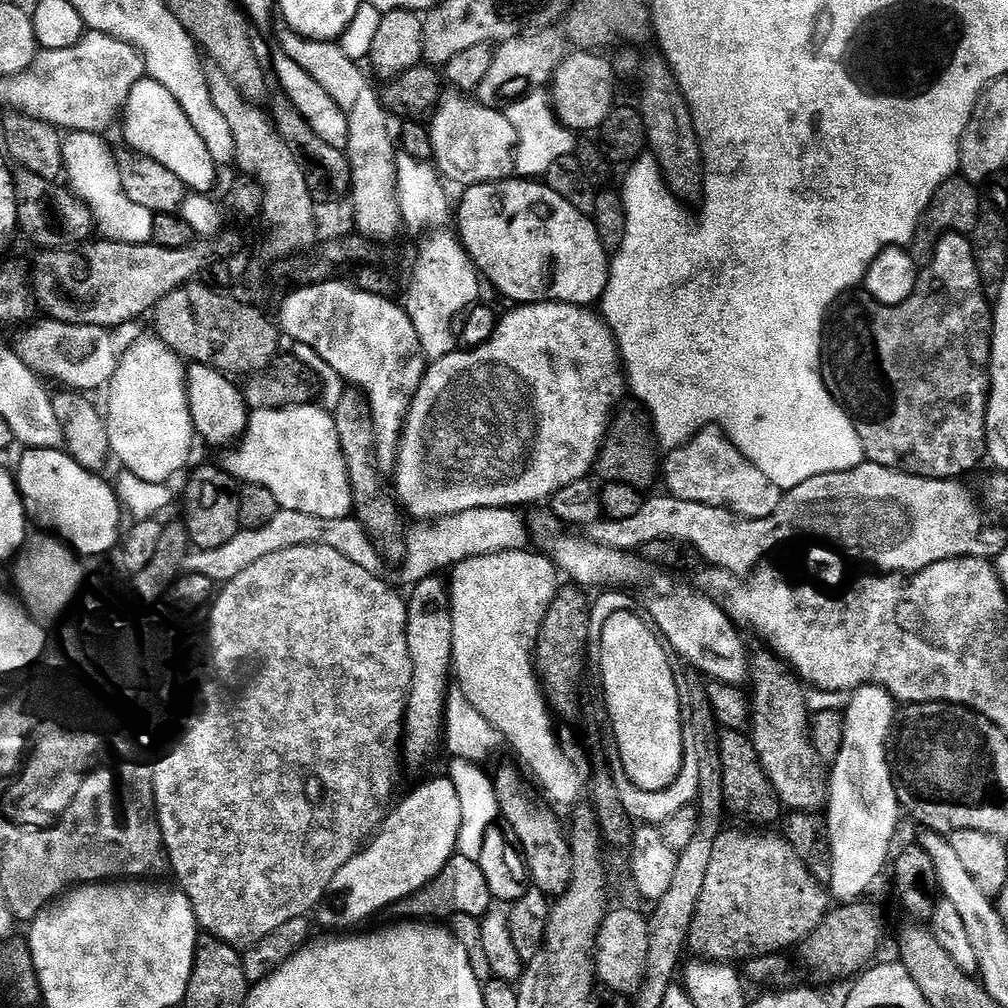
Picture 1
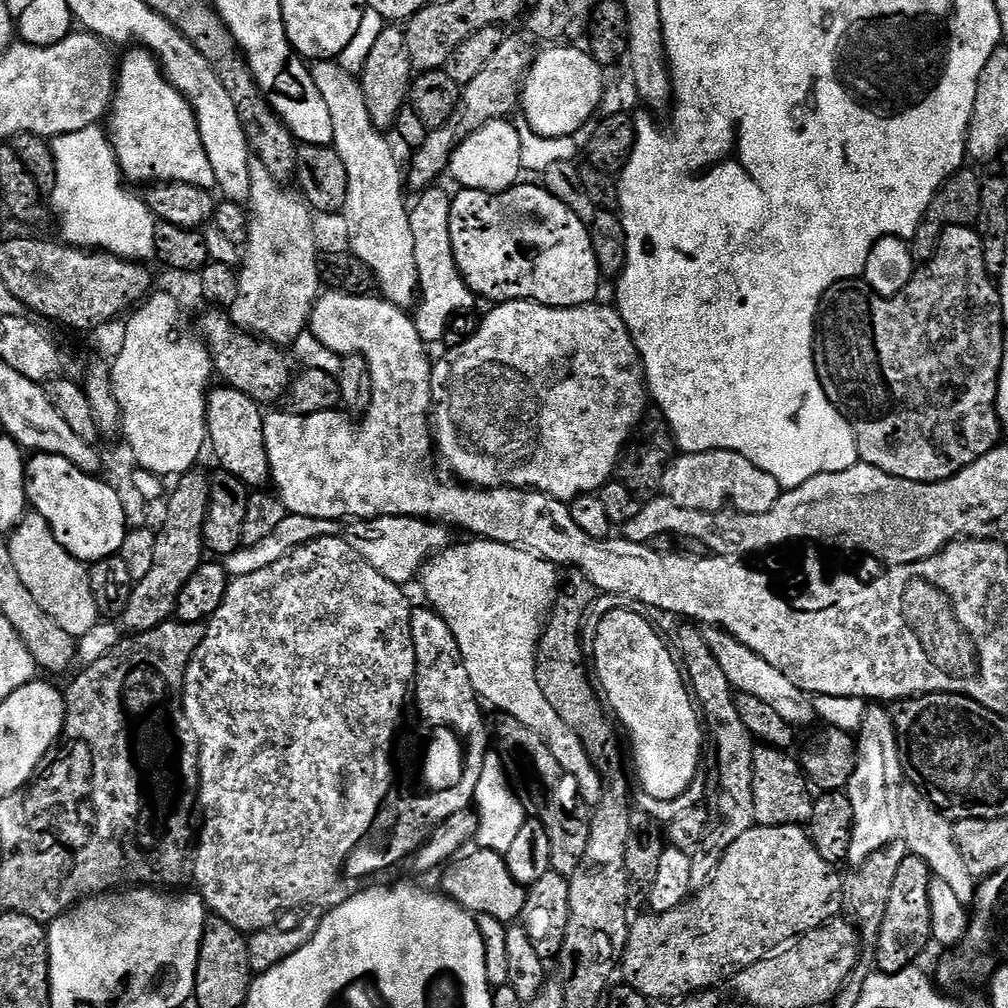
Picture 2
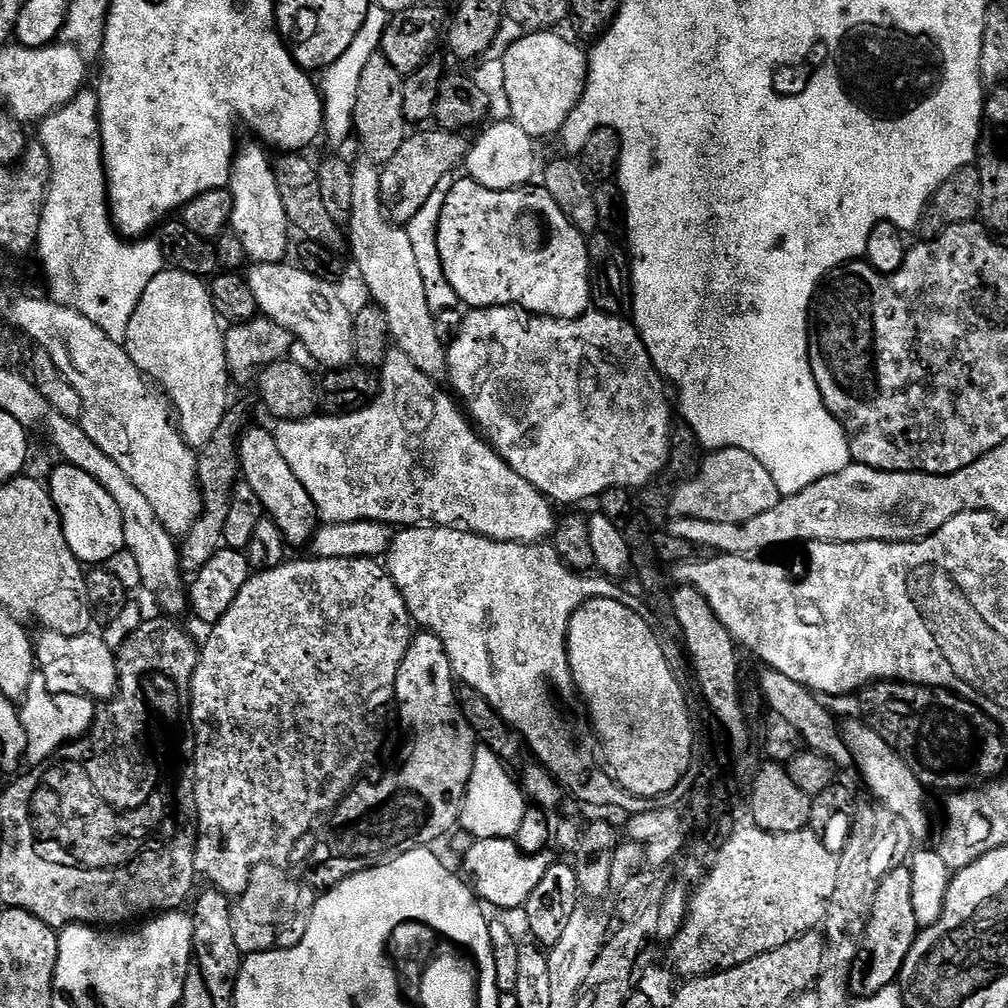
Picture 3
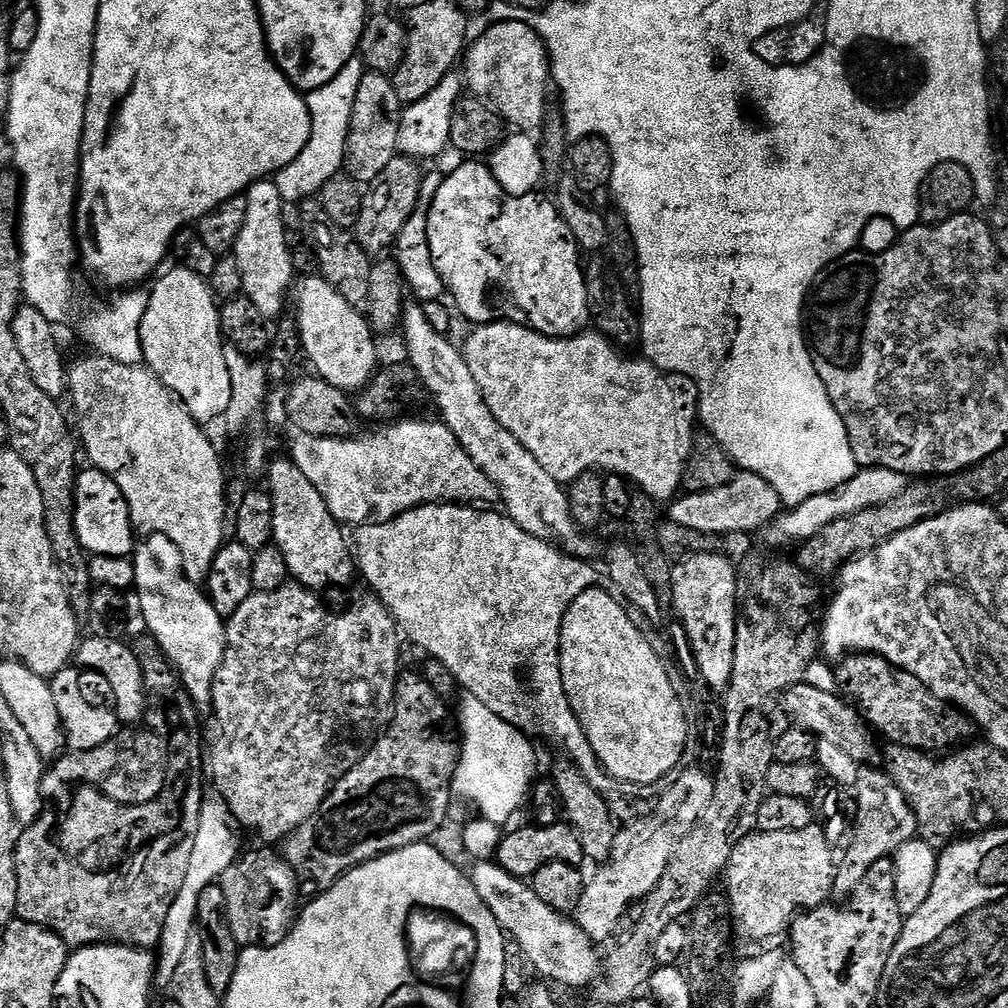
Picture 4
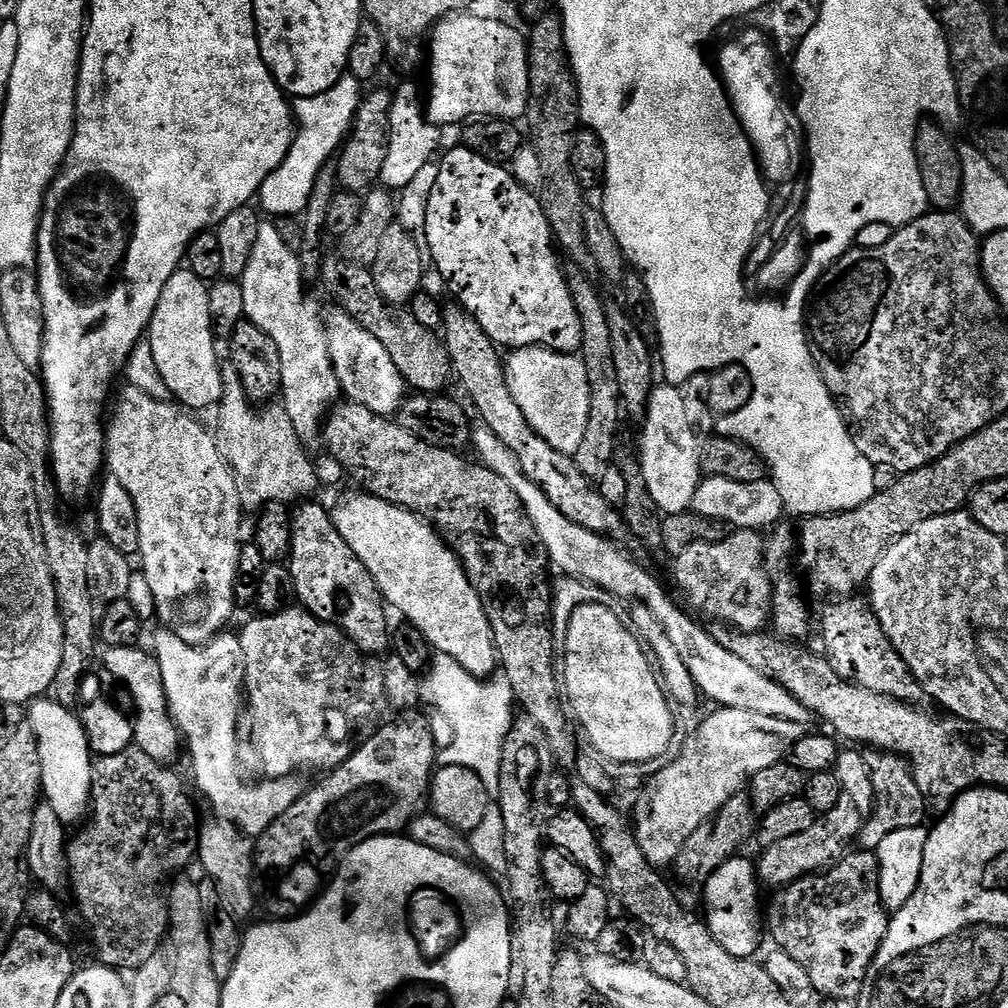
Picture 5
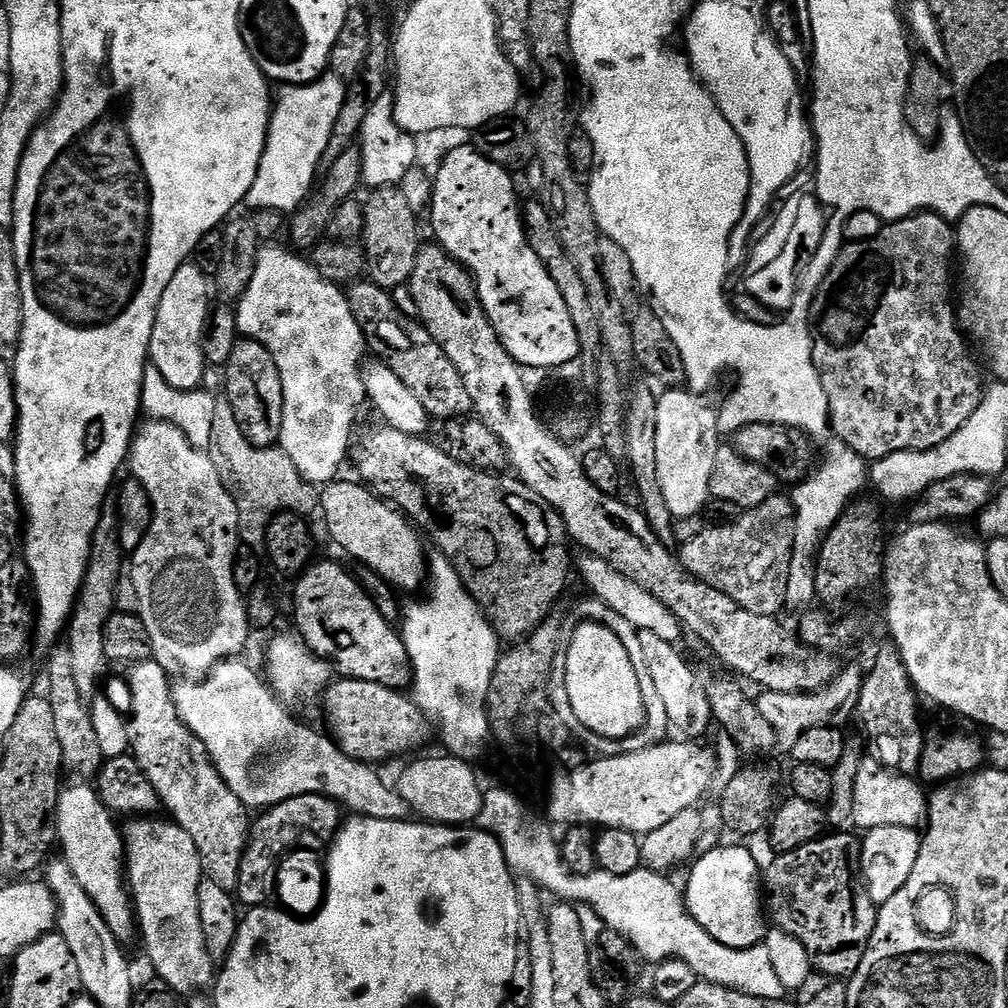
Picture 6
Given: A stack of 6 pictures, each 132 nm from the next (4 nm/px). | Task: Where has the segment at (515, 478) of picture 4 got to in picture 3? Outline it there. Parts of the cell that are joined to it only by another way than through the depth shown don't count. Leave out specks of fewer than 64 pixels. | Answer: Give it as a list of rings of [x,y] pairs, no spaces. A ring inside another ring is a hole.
[[[357,163],[353,167],[352,178],[354,206],[346,225],[346,240],[360,267],[360,276],[369,294],[376,299],[373,301],[386,314],[391,343],[399,352],[406,354],[406,358],[410,358],[422,374],[431,380],[443,381],[448,375],[446,344],[440,341],[440,332],[436,329],[437,317],[430,310],[430,302],[426,302],[426,286],[422,283],[422,273],[418,270],[407,231],[401,225],[392,223],[380,205],[380,173],[373,165]]]

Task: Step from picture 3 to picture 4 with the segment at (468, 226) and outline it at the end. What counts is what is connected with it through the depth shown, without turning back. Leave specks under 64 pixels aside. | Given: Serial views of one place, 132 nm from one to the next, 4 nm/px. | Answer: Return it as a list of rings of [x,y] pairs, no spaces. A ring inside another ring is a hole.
[[[464,162],[451,173],[445,175],[438,186],[438,194],[434,194],[434,202],[430,206],[428,215],[428,245],[430,254],[436,259],[436,269],[442,278],[447,295],[452,295],[456,308],[468,320],[473,320],[473,325],[494,324],[497,322],[511,322],[521,324],[524,328],[532,328],[544,336],[563,338],[566,336],[578,336],[589,327],[588,295],[586,294],[586,282],[584,281],[584,264],[580,260],[581,253],[571,236],[568,235],[568,227],[555,203],[551,199],[539,200],[536,194],[514,197],[504,192],[503,187],[492,176],[492,169],[484,162]]]

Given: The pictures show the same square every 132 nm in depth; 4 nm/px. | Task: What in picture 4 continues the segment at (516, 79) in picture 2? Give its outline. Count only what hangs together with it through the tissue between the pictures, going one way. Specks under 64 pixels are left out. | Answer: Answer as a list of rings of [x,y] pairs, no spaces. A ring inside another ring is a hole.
[[[398,154],[382,170],[382,174],[363,193],[364,201],[360,207],[360,217],[354,229],[357,242],[362,250],[369,254],[384,254],[393,247],[402,234],[402,226],[406,226],[410,214],[414,214],[414,206],[418,206],[418,194],[420,193],[420,181],[422,179],[421,165],[415,159],[408,159],[407,156]]]

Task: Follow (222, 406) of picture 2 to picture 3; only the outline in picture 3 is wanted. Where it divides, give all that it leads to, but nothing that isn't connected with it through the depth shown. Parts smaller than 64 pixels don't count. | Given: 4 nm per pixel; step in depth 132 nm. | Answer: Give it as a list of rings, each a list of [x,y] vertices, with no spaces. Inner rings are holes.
[[[248,426],[239,435],[239,475],[243,483],[258,494],[258,502],[262,502],[267,519],[272,520],[278,526],[278,530],[284,535],[289,545],[307,545],[316,535],[318,517],[316,507],[306,494],[306,486],[294,478],[294,470],[282,458],[282,450],[278,450],[278,442],[271,431],[264,428]]]

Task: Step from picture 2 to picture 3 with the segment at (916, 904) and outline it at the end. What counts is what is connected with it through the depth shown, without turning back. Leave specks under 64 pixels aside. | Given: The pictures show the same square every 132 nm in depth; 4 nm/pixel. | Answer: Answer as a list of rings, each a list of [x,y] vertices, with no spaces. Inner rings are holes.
[[[894,866],[886,878],[882,878],[868,919],[868,929],[860,944],[860,953],[852,964],[850,988],[857,997],[873,996],[878,990],[899,981],[902,966],[918,935],[912,891],[911,867]]]

